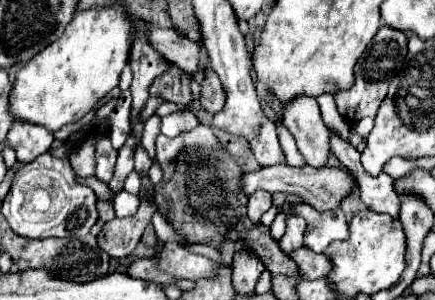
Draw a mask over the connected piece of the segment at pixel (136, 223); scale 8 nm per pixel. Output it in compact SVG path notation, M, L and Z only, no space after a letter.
M141 203L139 211L133 217L123 217L123 219L113 219L103 225L101 233L97 235L97 245L107 251L109 257L113 259L123 259L133 253L137 243L141 241L143 229L151 223L155 207Z

